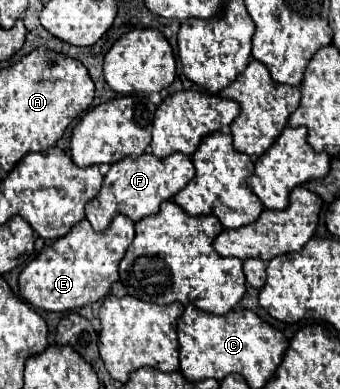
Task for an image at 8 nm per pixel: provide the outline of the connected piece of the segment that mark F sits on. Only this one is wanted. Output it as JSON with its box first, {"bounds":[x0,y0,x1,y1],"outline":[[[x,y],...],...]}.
{"bounds":[86,154,194,230],"outline":[[[142,154],[138,158],[124,158],[110,166],[104,176],[102,190],[94,202],[86,204],[86,220],[94,230],[104,230],[116,214],[126,214],[130,220],[152,216],[164,200],[172,200],[180,188],[184,188],[194,178],[194,166],[190,156],[172,154],[170,158],[154,158],[152,154]]]}

